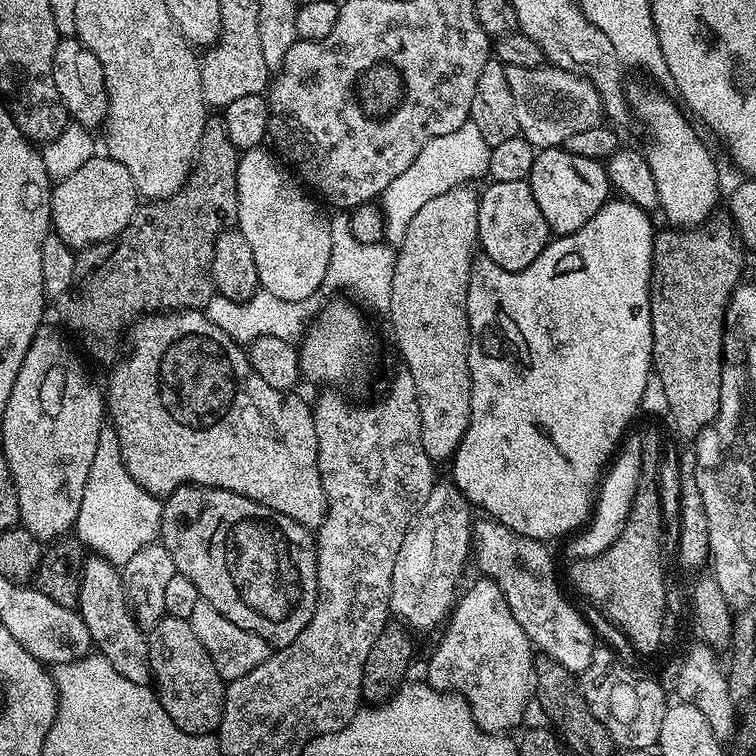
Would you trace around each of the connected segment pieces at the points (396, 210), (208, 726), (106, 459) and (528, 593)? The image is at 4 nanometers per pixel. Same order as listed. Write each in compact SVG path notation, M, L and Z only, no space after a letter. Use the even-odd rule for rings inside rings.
M471 122L458 126L458 130L450 130L450 134L430 138L430 142L418 150L418 158L414 158L414 162L410 162L410 166L406 166L406 170L398 174L390 186L386 186L382 197L382 213L387 243L398 246L402 242L406 226L410 226L414 214L418 214L418 210L422 210L430 198L438 198L438 194L446 194L446 190L459 184L476 182L479 176L487 177L491 153L492 149L485 142L482 130L478 130L478 126Z
M165 615L147 633L152 667L152 684L160 697L162 710L170 714L174 726L195 736L215 733L222 722L224 709L224 690L226 681L214 670L206 646L198 642L194 626L188 620L177 616Z
M104 430L74 525L77 539L91 553L112 563L123 564L142 546L153 543L159 537L162 508L163 503L159 497L138 486L124 467L116 433Z
M491 518L480 519L472 525L474 564L476 560L479 575L500 587L514 618L518 618L518 626L526 630L532 641L533 649L554 658L554 662L566 666L566 670L584 672L586 666L590 666L590 658L594 658L598 641L583 614L564 597L556 581L556 564L548 553L549 545L543 540L514 534L514 530Z

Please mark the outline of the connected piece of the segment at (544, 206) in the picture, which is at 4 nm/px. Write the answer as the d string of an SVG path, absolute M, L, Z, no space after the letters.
M563 146L539 149L527 182L553 237L569 236L574 230L582 230L610 199L607 167L601 161L570 154Z

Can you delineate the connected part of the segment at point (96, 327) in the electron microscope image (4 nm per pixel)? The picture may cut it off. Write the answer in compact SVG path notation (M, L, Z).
M209 115L188 181L164 200L141 203L132 215L132 221L117 236L103 240L101 244L93 244L77 255L74 282L70 282L70 290L66 294L59 296L58 304L60 316L64 319L63 327L80 339L81 346L94 359L111 365L121 355L120 331L124 327L125 331L133 321L145 314L156 314L161 310L200 310L210 302L214 295L214 242L218 234L225 228L233 227L238 218L239 161L240 152L226 134L223 115Z

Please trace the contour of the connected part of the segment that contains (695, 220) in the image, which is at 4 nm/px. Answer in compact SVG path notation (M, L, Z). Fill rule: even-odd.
M642 92L631 97L635 117L644 122L654 134L652 145L646 148L648 165L658 186L659 211L664 212L669 225L677 228L699 226L717 211L716 199L720 196L720 172L716 160L704 149L695 130L684 118L685 113L670 100L662 100ZM684 115L684 116L683 116Z

